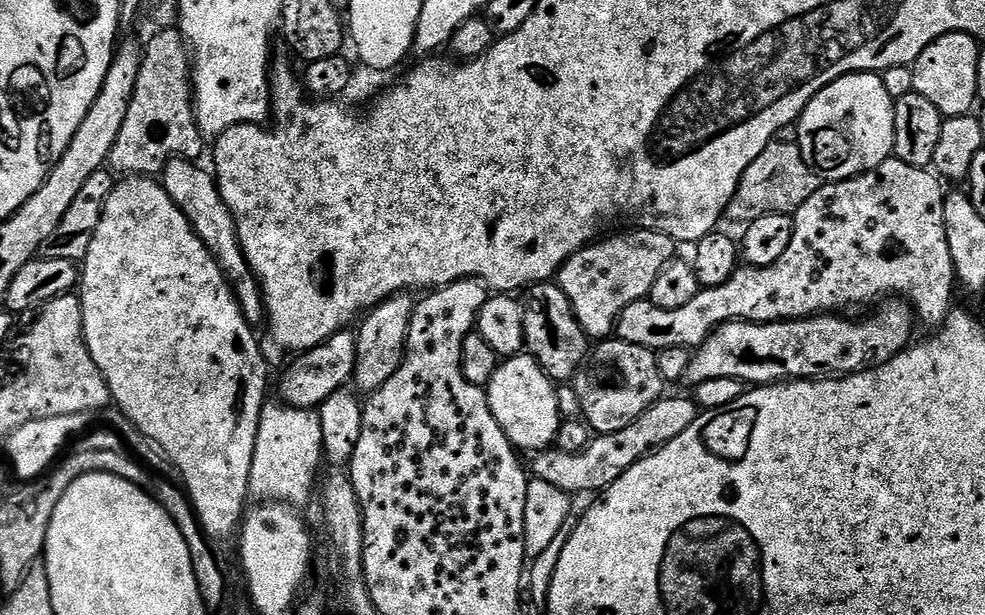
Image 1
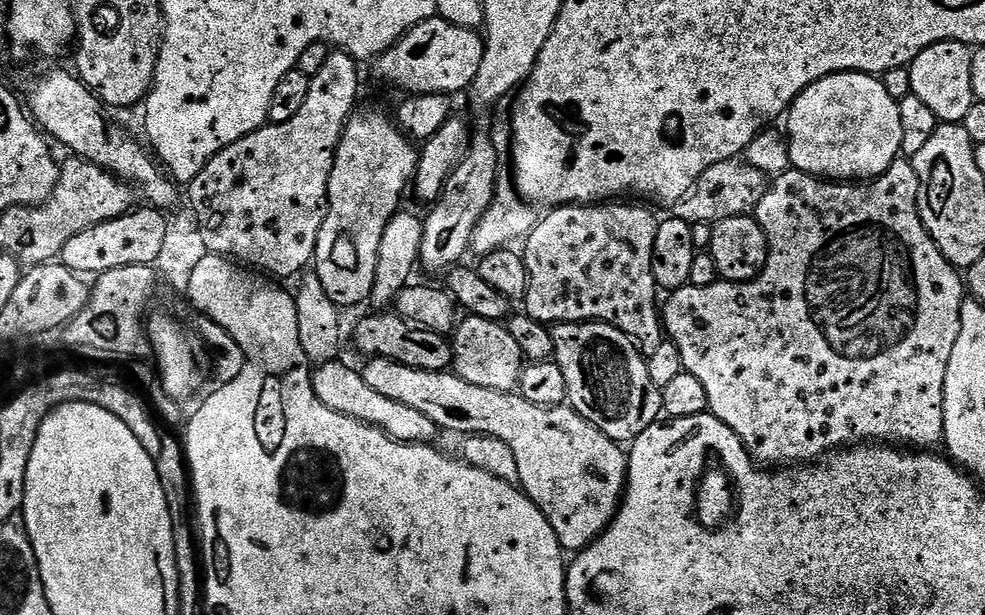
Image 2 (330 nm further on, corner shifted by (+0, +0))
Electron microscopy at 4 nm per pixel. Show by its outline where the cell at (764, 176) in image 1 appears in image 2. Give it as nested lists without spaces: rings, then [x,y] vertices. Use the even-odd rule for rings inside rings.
[[[744,158],[718,162],[718,166],[710,166],[696,179],[694,186],[686,190],[683,198],[674,205],[675,219],[686,223],[708,223],[711,225],[722,222],[726,218],[738,218],[755,213],[758,202],[768,193],[769,177],[761,169],[748,163]]]

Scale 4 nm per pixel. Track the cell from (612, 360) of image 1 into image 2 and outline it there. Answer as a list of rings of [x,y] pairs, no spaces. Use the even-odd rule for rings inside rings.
[[[557,324],[551,329],[553,338],[554,362],[562,370],[562,378],[566,378],[568,391],[567,403],[586,418],[606,438],[617,442],[631,442],[642,434],[650,425],[657,423],[662,416],[663,398],[661,389],[656,388],[650,380],[650,370],[645,353],[627,336],[609,324]]]

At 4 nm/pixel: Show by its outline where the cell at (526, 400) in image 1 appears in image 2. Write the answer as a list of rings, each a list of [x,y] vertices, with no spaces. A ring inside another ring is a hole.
[[[468,316],[457,323],[450,343],[452,368],[466,382],[474,382],[474,386],[486,386],[486,390],[499,392],[511,392],[519,385],[520,376],[526,367],[526,357],[503,323]]]

